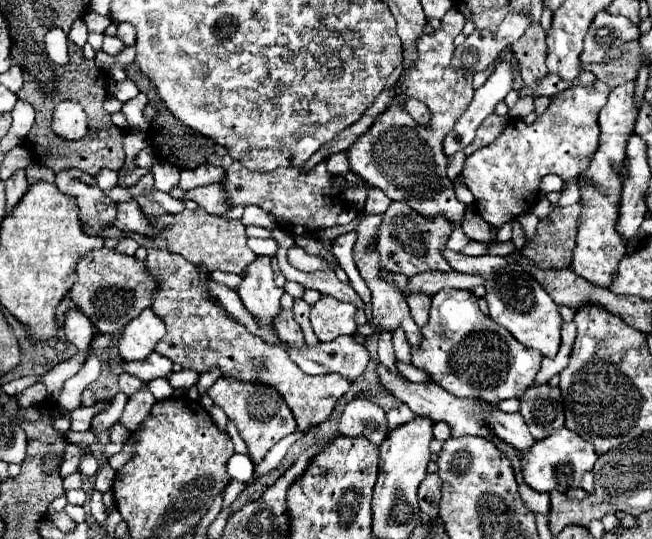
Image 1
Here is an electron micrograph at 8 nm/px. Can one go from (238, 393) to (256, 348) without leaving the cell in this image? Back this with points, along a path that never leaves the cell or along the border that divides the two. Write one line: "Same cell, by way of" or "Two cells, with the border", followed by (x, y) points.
Two cells, with the border (221, 377), (243, 383), (265, 384), (273, 388), (286, 401), (288, 408), (292, 411), (293, 417), (297, 422), (297, 430)

